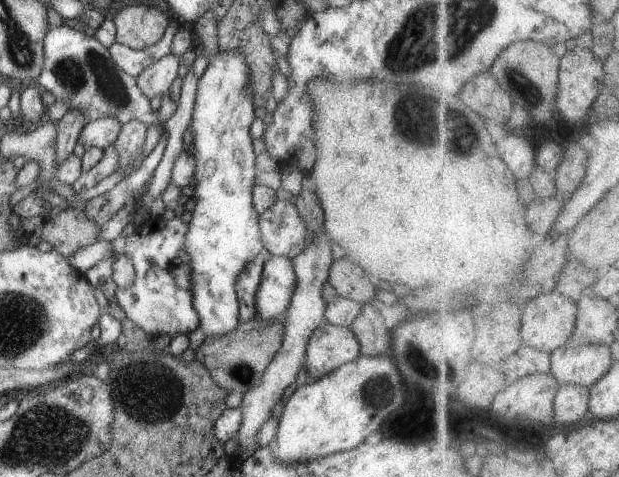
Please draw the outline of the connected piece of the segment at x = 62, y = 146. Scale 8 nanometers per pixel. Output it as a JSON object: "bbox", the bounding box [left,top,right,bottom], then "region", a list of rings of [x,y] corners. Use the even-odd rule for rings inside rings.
{"bbox":[55,111,87,167],"region":[[[69,111],[65,116],[56,122],[55,157],[57,167],[71,154],[74,154],[75,145],[79,141],[81,129],[87,125],[79,111]]]}

